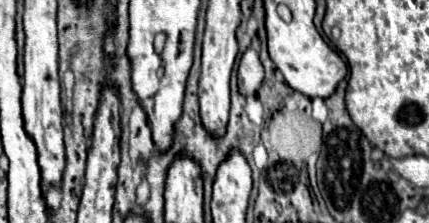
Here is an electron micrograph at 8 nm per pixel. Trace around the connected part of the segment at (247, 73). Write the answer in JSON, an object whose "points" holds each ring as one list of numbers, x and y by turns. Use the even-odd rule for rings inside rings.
{"points":[[257,42,253,46,249,46,249,50,243,54,241,62,239,62,239,70,237,70,237,86,239,86,239,94,253,96,257,92,257,88,263,82,263,66,259,62,259,52,257,52]]}

